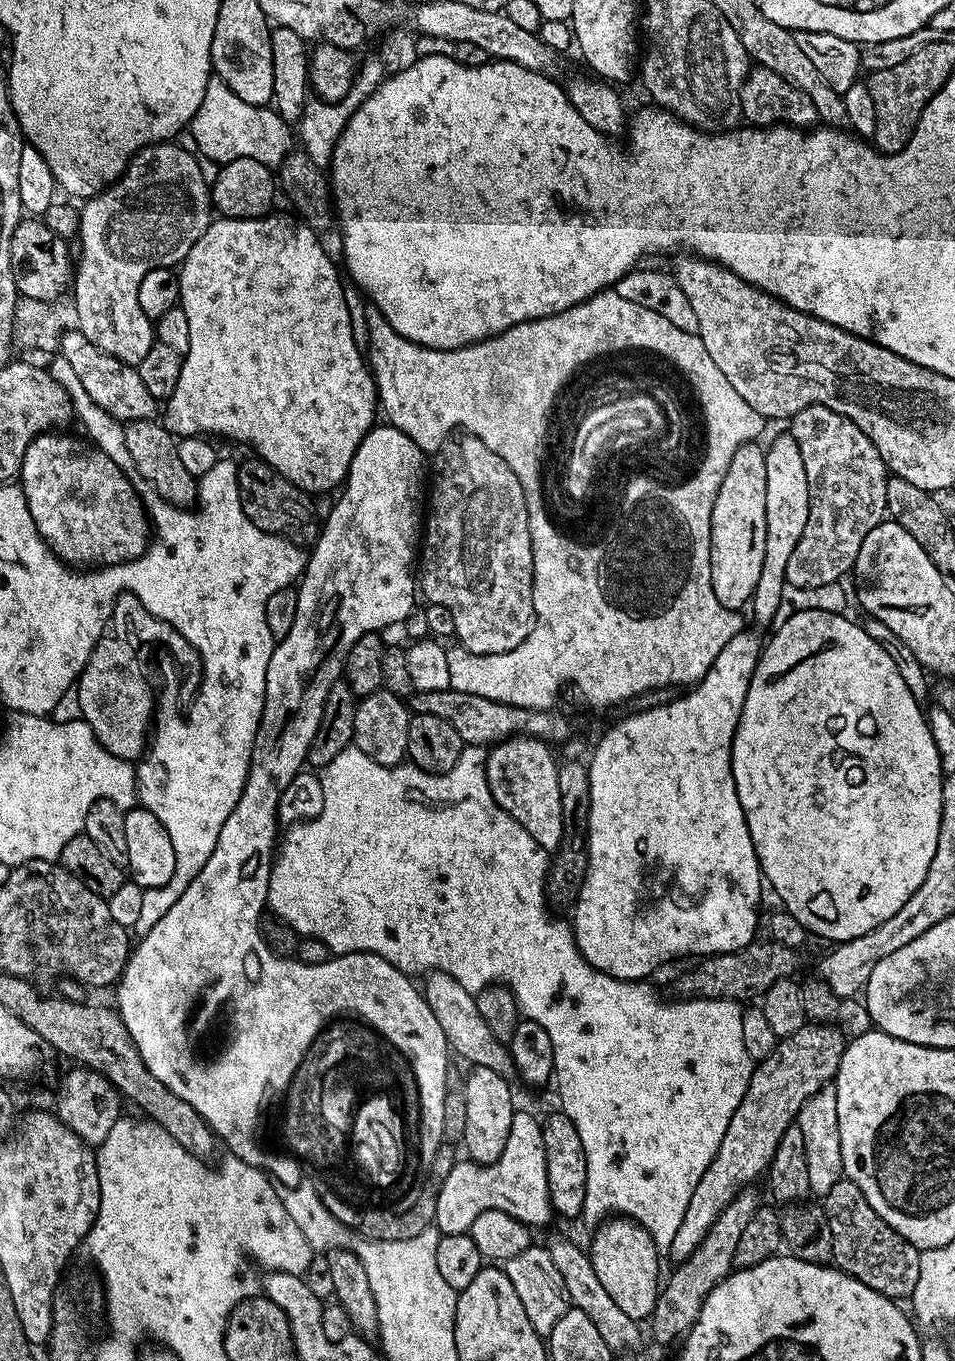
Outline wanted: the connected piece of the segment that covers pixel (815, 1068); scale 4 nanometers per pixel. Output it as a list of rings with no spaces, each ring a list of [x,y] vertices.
[[[805,1023],[798,1034],[777,1039],[776,1049],[753,1067],[746,1094],[738,1110],[734,1110],[734,1118],[730,1118],[730,1126],[726,1126],[726,1134],[722,1134],[722,1142],[706,1174],[698,1178],[698,1186],[694,1186],[694,1194],[690,1194],[690,1202],[686,1205],[686,1218],[682,1218],[674,1242],[666,1249],[667,1259],[669,1256],[673,1265],[688,1260],[690,1254],[698,1250],[702,1238],[706,1238],[710,1226],[718,1222],[718,1214],[734,1202],[742,1188],[755,1185],[755,1180],[767,1173],[774,1150],[778,1150],[778,1141],[791,1124],[797,1123],[802,1106],[825,1084],[835,1081],[846,1036],[832,1027],[836,1026]]]

